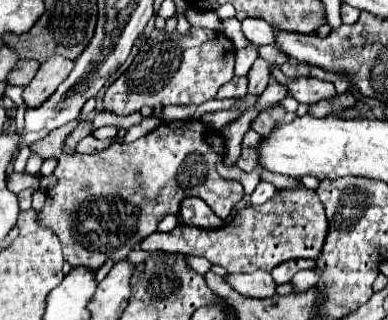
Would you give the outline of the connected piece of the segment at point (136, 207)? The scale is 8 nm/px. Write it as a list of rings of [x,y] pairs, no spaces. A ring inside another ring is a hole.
[[[74,120],[60,129],[54,129],[44,141],[36,141],[32,145],[32,151],[42,153],[42,157],[58,157],[58,167],[54,171],[56,175],[56,185],[50,187],[46,191],[46,205],[40,211],[40,219],[46,227],[50,227],[62,247],[64,247],[64,259],[72,265],[72,267],[84,267],[88,271],[98,271],[108,259],[112,259],[112,263],[118,263],[122,257],[126,257],[144,237],[148,237],[150,233],[156,231],[158,221],[172,213],[172,215],[180,215],[180,203],[186,197],[200,197],[202,201],[208,203],[208,207],[222,219],[226,219],[230,215],[230,211],[234,209],[234,205],[242,199],[244,189],[238,181],[230,181],[230,179],[222,179],[216,173],[216,163],[224,161],[226,149],[214,149],[208,141],[224,141],[222,137],[216,135],[216,139],[212,137],[210,129],[202,123],[202,121],[172,121],[172,123],[164,123],[158,125],[154,131],[150,131],[148,135],[132,141],[132,143],[120,143],[120,145],[112,145],[106,151],[94,153],[94,155],[64,155],[62,149],[62,141],[64,135],[70,133],[78,125],[78,121]]]

